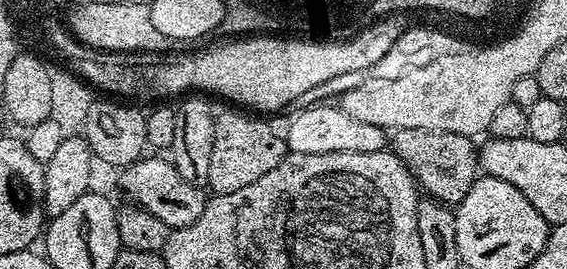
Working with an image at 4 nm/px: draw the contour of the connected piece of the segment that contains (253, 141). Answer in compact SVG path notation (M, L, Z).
M234 111L238 113L219 112L214 119L214 138L212 139L212 159L208 170L208 179L205 184L211 194L231 193L240 191L240 187L248 187L248 183L256 183L263 175L268 175L276 163L280 163L287 155L286 138L278 133L266 121L261 121L261 116L251 115L246 111Z

